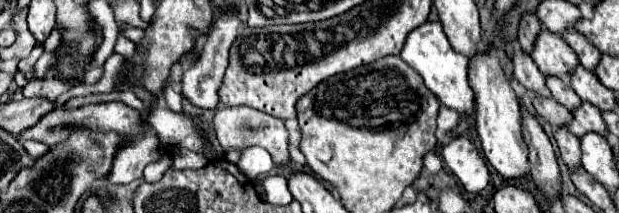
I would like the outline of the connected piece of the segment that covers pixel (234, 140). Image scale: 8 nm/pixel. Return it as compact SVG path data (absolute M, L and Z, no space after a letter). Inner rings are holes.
M228 106L216 112L214 116L214 130L216 130L216 138L220 142L220 146L226 148L248 148L248 146L262 146L266 148L274 162L278 166L288 166L288 134L284 128L284 120L270 116L266 112L260 112L256 108L250 106Z

